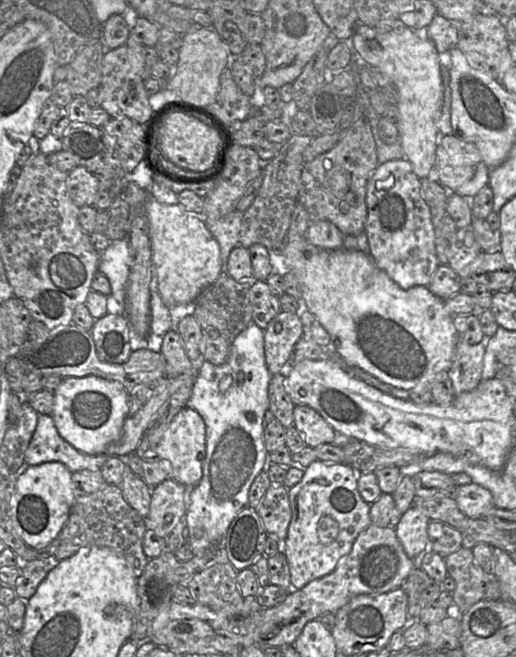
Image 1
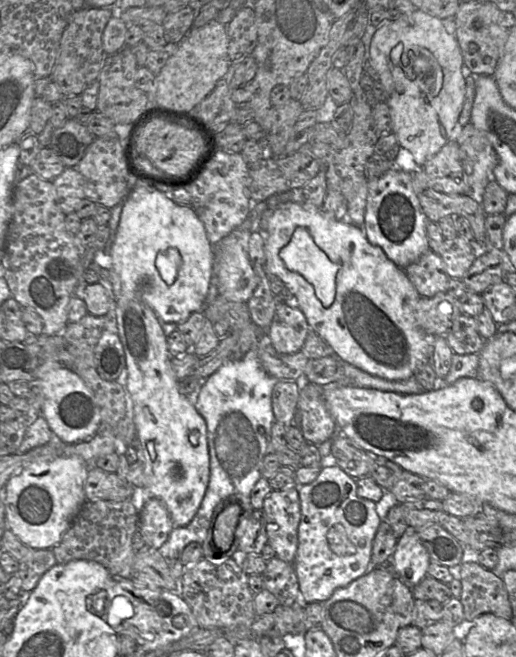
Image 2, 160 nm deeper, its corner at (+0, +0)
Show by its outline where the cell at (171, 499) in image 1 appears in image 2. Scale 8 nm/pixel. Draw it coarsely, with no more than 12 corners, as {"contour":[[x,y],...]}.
{"contour":[[148,496],[139,530],[159,549],[174,527],[165,503]]}

